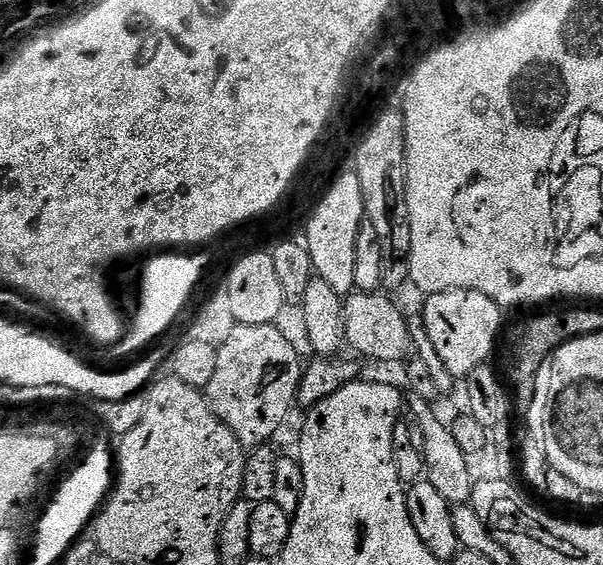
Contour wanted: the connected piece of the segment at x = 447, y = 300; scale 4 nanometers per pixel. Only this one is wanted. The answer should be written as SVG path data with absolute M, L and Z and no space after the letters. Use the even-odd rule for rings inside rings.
M471 292L432 295L428 298L428 305L431 341L439 353L444 368L454 379L465 379L474 368L491 360L489 357L494 353L494 344L497 343L498 332L502 329L503 306L483 293ZM462 321L466 322L462 325ZM470 321L474 321L474 325Z

